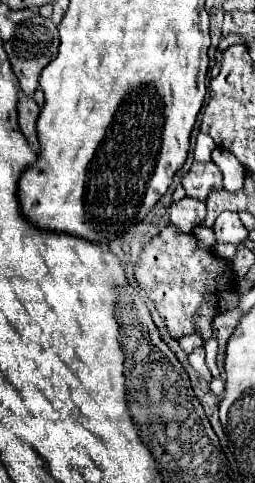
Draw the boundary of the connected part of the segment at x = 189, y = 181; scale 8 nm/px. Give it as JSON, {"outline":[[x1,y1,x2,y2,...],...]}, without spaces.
{"outline":[[193,162,191,170,181,178,187,196,201,202,207,200,211,190,221,188,221,170,213,162]]}

